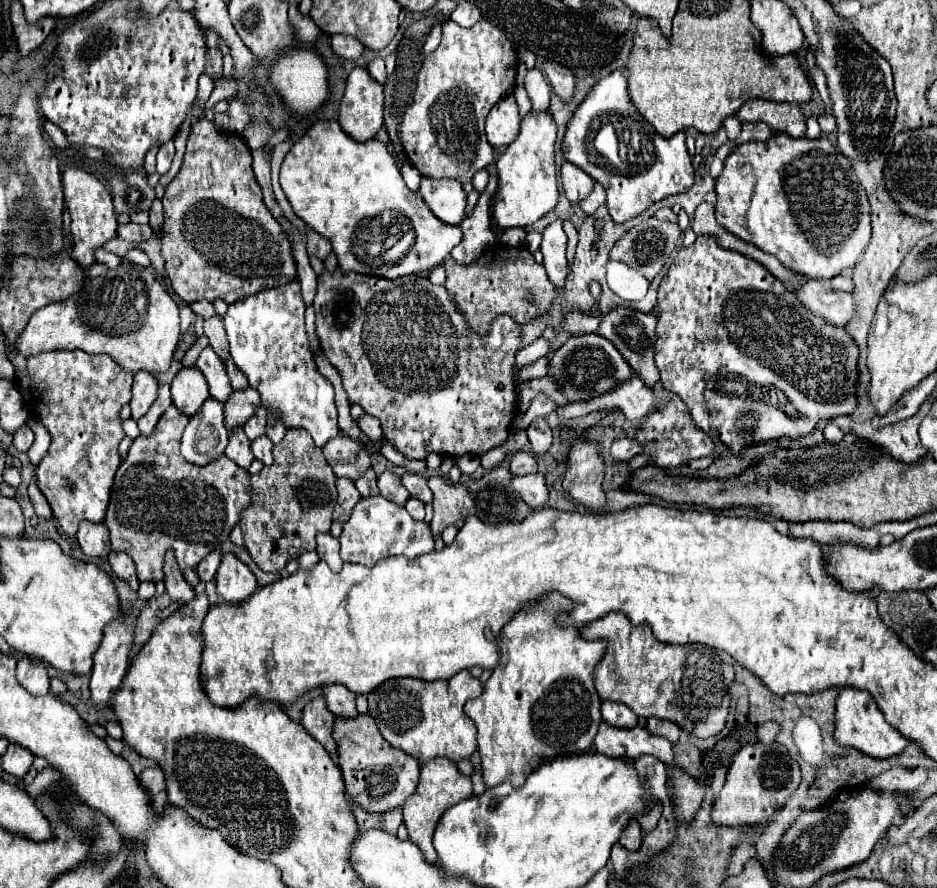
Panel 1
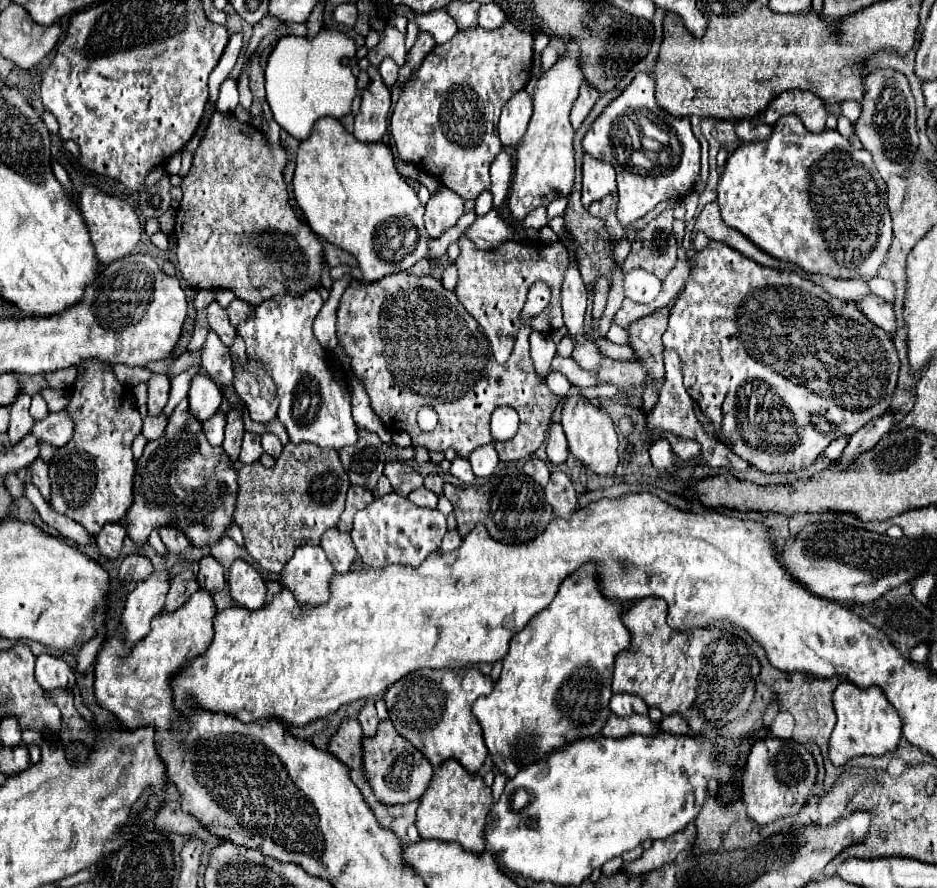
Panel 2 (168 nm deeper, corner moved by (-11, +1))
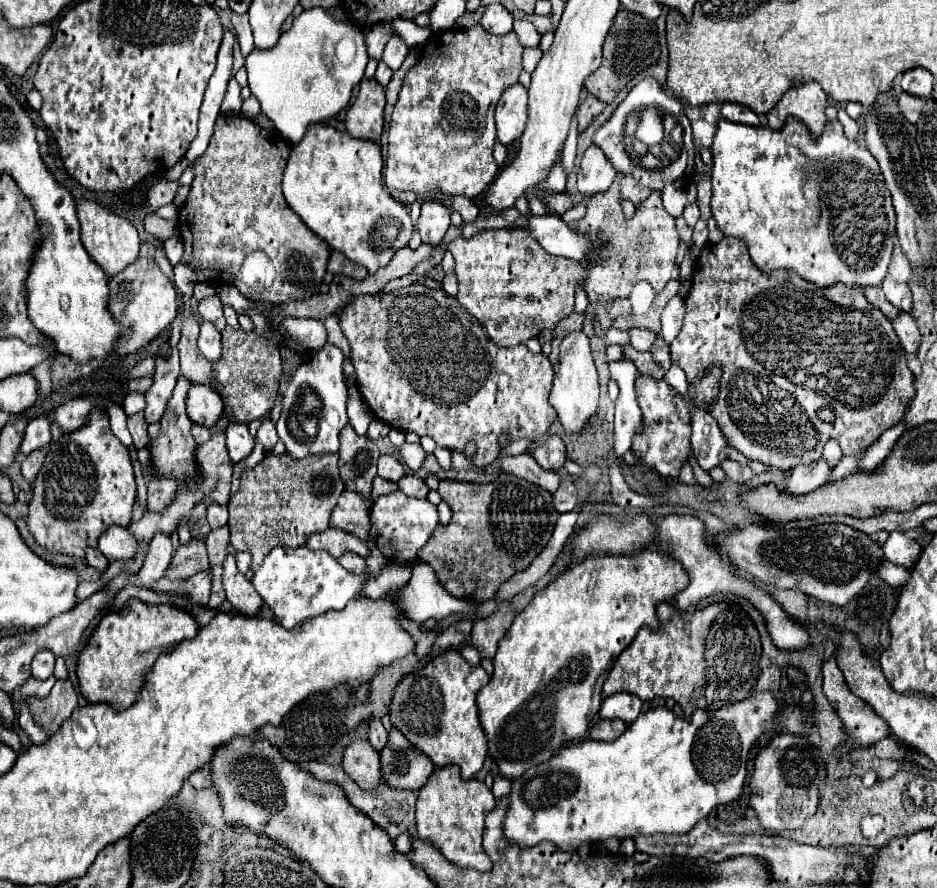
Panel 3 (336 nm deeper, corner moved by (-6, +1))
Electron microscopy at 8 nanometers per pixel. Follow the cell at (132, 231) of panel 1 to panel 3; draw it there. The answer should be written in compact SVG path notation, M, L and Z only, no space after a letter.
M174 235L170 239L164 241L164 251L166 251L166 257L172 265L178 265L180 259L182 259L182 239L180 235Z

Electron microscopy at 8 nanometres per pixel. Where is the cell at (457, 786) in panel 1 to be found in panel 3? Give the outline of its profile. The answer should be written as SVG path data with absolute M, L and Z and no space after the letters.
M448 765L436 769L428 783L420 789L416 801L416 833L420 839L432 841L442 855L458 867L468 867L476 871L490 871L492 861L482 849L484 819L494 809L496 799L492 791L478 779L464 781L460 777L458 765Z

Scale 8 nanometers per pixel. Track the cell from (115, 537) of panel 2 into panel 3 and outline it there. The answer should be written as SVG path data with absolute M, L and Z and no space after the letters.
M110 527L100 539L98 549L108 561L116 559L134 559L138 553L138 543L134 535L124 527Z

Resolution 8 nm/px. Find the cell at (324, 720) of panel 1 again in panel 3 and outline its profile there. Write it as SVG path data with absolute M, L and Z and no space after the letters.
M364 739L346 747L342 767L346 775L354 779L364 791L372 791L384 783L380 773L380 753Z

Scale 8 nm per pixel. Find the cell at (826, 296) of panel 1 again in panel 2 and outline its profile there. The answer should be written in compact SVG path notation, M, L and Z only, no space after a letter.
M867 295L857 301L857 309L877 327L881 327L885 333L895 331L895 315L891 303L877 295Z

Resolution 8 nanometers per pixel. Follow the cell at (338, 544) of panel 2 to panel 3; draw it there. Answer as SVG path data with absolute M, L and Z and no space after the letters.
M326 529L322 533L314 533L308 537L306 541L306 547L308 549L322 549L322 551L328 551L334 559L338 559L340 555L344 555L346 551L352 551L352 553L358 553L360 557L366 558L369 555L363 541L358 541L356 537L352 537L350 533L344 533L340 529Z

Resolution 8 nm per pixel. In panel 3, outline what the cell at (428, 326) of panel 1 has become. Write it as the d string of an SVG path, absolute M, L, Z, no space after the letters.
M420 283L394 291L390 295L356 295L340 315L340 327L352 347L358 389L374 417L402 431L414 431L420 437L430 435L438 447L464 451L470 439L476 441L478 453L472 463L480 469L490 465L498 453L498 435L510 431L512 439L538 441L556 419L548 403L554 369L546 355L528 351L526 345L498 347L490 341L484 327L454 297L442 289L428 289Z

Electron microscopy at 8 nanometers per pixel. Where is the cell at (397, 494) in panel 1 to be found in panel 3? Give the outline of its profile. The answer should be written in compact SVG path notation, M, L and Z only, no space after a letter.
M382 455L378 459L378 475L388 481L398 481L404 475L402 463L392 455Z

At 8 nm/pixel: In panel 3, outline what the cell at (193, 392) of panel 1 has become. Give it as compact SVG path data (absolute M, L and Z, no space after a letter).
M192 385L186 405L190 419L208 429L212 429L224 413L224 401L214 389L210 389L210 385Z

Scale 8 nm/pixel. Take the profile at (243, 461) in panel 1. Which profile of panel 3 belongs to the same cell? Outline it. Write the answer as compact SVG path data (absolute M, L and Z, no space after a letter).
M230 423L226 429L226 449L232 463L242 461L252 453L254 437L248 431L246 423Z

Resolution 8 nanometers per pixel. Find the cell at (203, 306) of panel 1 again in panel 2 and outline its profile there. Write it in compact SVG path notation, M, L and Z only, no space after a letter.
M235 299L225 311L227 311L227 317L229 317L229 321L231 321L231 325L237 325L241 319L245 319L247 317L247 313L251 313L251 305L247 305L245 301L241 301L241 299Z

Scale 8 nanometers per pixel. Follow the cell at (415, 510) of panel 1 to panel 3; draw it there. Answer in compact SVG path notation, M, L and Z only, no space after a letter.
M406 473L406 475L402 477L402 481L398 481L398 487L400 487L400 491L404 491L406 495L418 497L418 499L426 497L428 491L430 491L428 485L424 483L424 479L418 477L416 473Z

